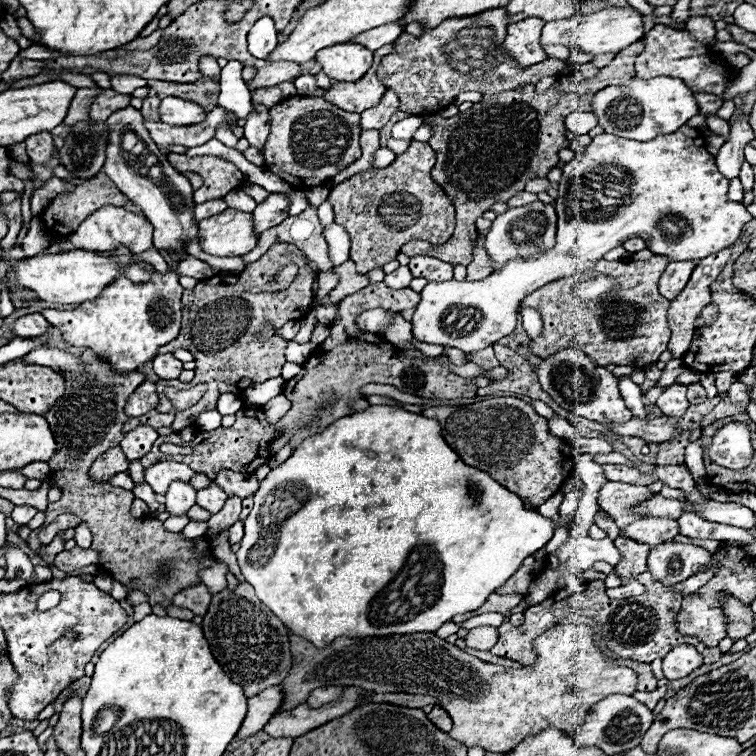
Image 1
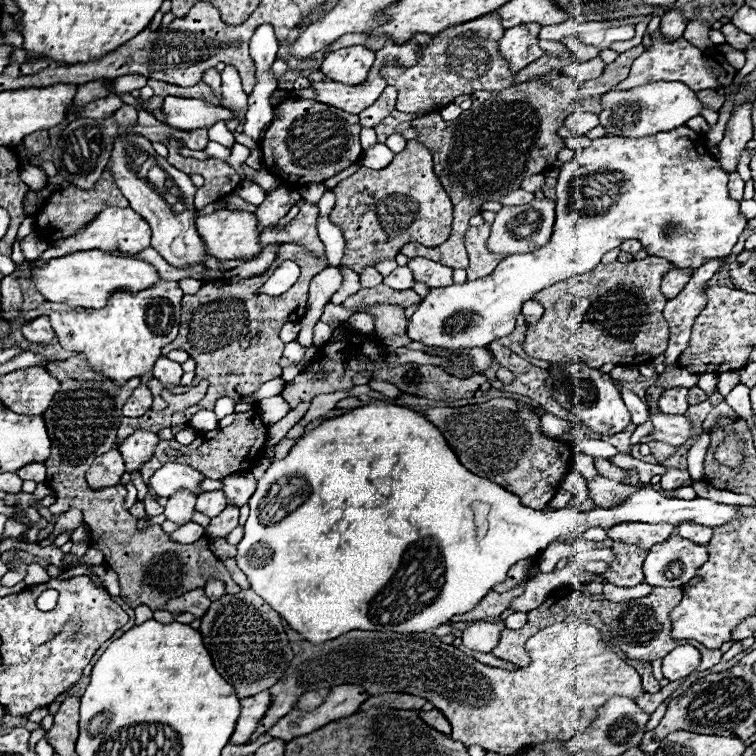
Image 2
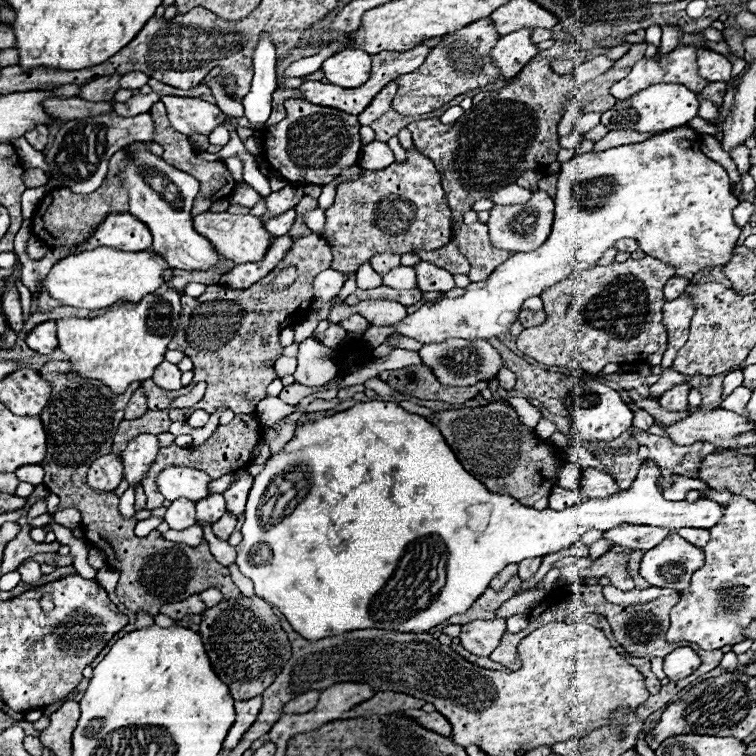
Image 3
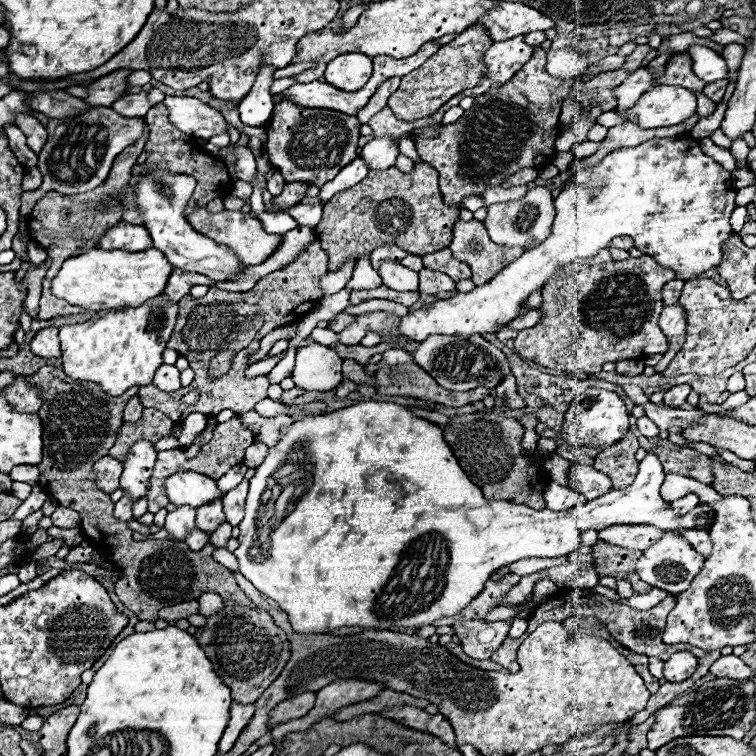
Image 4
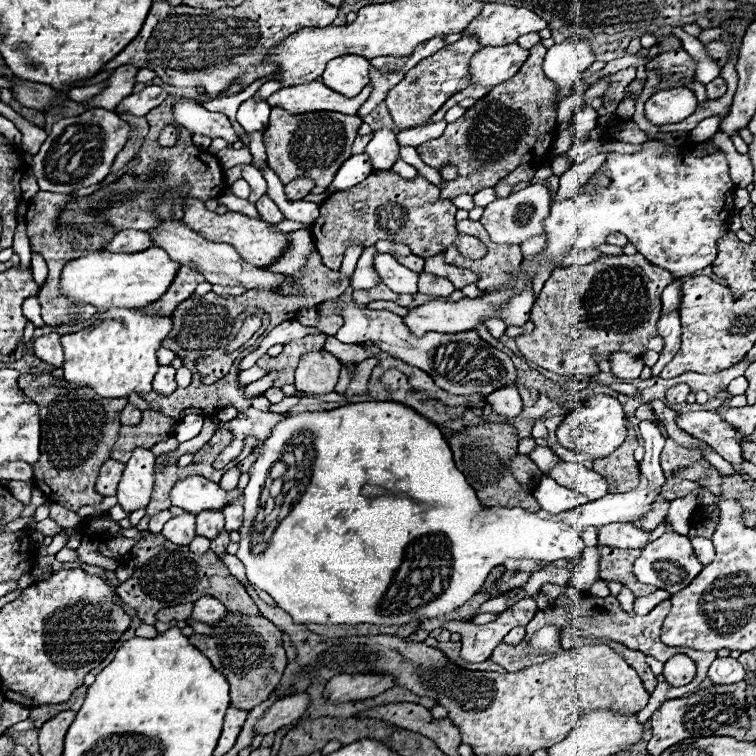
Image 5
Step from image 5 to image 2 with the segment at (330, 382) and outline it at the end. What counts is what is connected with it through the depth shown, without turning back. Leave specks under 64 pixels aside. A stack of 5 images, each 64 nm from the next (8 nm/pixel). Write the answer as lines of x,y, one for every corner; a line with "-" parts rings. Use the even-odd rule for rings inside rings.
332,266
324,268
310,284
310,300
308,300
310,306
308,306
308,312
304,314
304,320
300,322
302,330
296,338
296,342
307,349
304,358
298,364
300,373
312,370
312,363
318,362
317,355
322,347
312,342
312,328
320,320
324,306
330,302
330,296
340,288
340,284
342,284
342,274
338,268
332,268

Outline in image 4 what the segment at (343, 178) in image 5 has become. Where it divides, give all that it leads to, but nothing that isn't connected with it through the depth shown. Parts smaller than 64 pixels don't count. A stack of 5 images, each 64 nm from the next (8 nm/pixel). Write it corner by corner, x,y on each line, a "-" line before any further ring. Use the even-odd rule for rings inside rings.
358,156
358,158
354,160
354,164
348,164
346,168
342,168
334,180
330,180
328,184
324,184
324,186
320,188
319,196
322,204
326,204
326,202
328,202
336,192
340,192
342,188
352,186
352,184
358,184
366,174
368,174
368,166
366,166
366,162

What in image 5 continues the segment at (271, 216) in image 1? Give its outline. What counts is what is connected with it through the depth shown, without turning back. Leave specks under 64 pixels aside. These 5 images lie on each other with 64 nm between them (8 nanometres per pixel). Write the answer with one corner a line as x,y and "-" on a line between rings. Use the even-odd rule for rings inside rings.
296,178
290,184
284,186
284,194
288,196
288,200
302,200
310,190
314,188
312,180
308,178

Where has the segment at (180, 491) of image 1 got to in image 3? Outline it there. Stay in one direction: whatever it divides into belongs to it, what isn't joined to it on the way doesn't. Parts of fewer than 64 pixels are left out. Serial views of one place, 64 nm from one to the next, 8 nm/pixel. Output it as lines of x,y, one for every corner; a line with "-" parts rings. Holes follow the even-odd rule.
178,498
174,500
166,514
164,514
164,520
168,522
168,526
172,530
184,530
192,524
196,524
196,512
194,512
194,502
188,500
188,498

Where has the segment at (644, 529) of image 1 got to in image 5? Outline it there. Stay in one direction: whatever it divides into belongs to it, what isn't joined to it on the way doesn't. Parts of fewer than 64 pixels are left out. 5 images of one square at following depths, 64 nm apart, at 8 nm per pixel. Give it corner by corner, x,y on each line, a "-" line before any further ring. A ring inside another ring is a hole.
608,524
598,530
598,544
616,546
616,548
642,550
648,544
648,538
650,538
650,530
642,530
632,524

